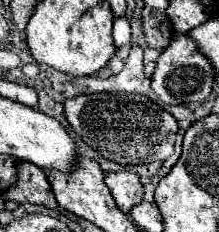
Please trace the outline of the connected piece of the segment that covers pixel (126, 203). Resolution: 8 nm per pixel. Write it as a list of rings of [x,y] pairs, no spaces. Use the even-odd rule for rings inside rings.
[[[109,172],[105,174],[105,184],[109,186],[119,210],[125,214],[143,200],[143,186],[133,172]]]

